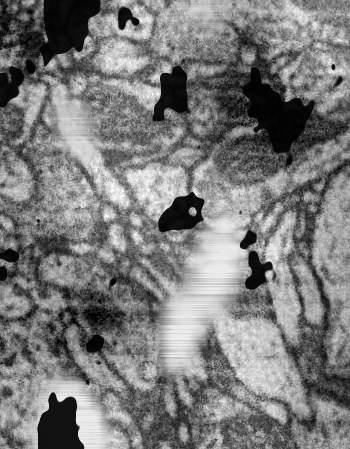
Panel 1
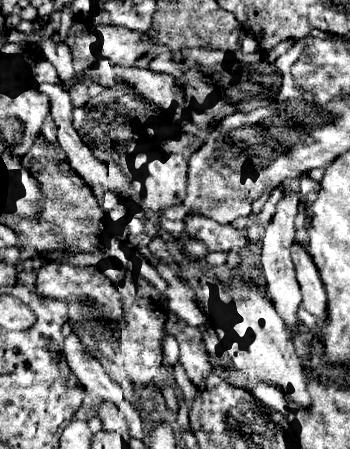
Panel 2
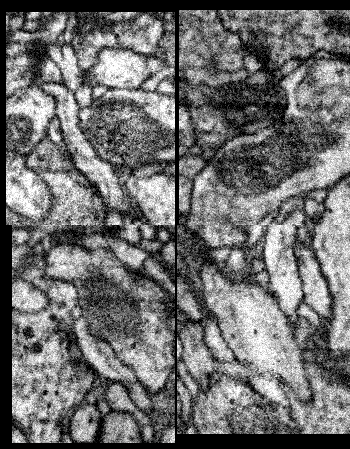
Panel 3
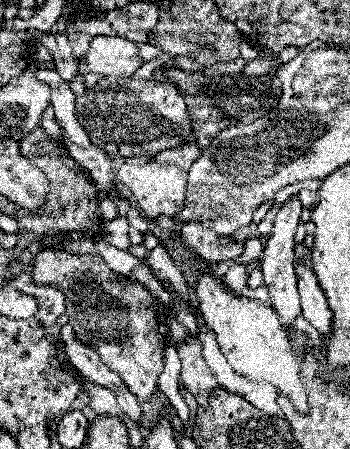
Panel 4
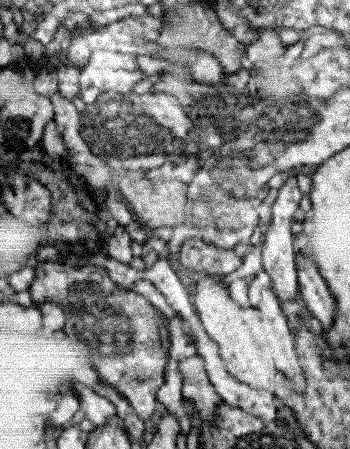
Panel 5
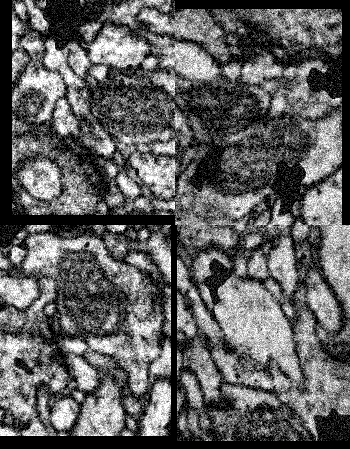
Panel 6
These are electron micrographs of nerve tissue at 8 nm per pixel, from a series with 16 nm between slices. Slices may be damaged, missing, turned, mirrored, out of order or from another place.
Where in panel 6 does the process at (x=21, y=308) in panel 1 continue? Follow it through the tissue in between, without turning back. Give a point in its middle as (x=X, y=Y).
(x=19, y=293)

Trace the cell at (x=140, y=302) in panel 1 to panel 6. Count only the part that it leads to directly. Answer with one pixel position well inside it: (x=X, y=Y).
(x=118, y=309)

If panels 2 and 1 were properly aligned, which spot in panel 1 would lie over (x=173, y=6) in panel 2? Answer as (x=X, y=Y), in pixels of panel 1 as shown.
(x=174, y=17)

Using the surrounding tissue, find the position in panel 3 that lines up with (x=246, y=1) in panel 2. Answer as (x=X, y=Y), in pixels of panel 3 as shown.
(x=251, y=22)

